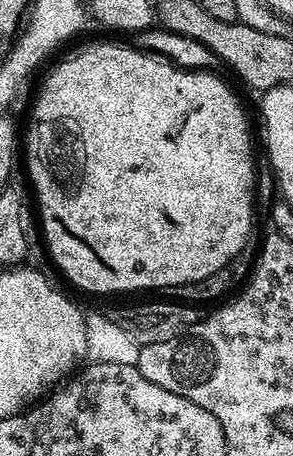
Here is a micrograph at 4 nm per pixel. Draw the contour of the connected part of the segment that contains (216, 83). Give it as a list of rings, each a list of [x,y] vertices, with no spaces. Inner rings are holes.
[[[98,42],[95,46],[86,46],[79,54],[66,58],[46,79],[38,90],[38,99],[34,102],[34,111],[30,114],[30,127],[24,130],[24,166],[30,173],[29,185],[32,194],[38,197],[38,214],[42,217],[42,234],[46,237],[46,246],[54,257],[56,265],[62,269],[62,274],[74,286],[87,290],[90,294],[126,294],[129,290],[162,290],[180,284],[192,284],[196,280],[204,280],[204,276],[212,276],[212,272],[224,268],[235,258],[243,253],[246,241],[250,238],[250,225],[254,222],[254,150],[250,147],[250,126],[246,123],[246,114],[234,95],[234,90],[222,78],[217,78],[216,73],[207,72],[205,69],[186,69],[177,63],[165,58],[162,54],[153,53],[137,45],[117,46],[114,42]]]

